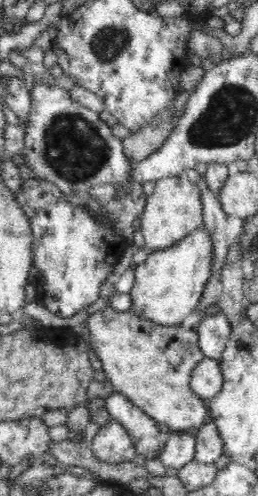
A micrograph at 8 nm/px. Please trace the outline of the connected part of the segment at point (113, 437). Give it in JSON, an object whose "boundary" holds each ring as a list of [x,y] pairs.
{"boundary":[[[114,419],[102,425],[91,444],[94,455],[106,463],[134,461],[137,453],[126,428]]]}

